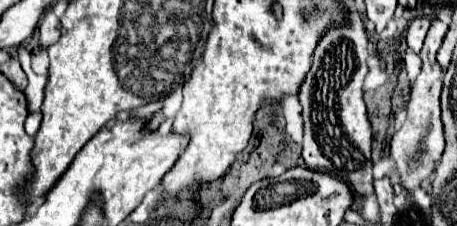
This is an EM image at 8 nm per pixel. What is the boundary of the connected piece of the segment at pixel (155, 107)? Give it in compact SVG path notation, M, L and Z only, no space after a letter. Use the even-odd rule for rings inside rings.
M155 101L143 107L140 107L136 110L131 110L129 112L129 118L137 117L139 119L142 119L149 116L151 117L154 113L161 111L162 108L163 108L163 101Z

